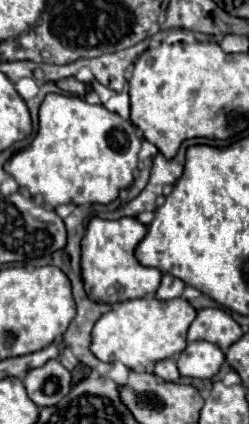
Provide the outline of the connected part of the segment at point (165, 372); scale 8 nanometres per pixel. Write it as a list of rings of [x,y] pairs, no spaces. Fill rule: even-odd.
[[[166,358],[166,360],[156,362],[152,372],[156,378],[160,378],[164,382],[178,382],[178,378],[180,378],[178,368],[176,368],[176,358]]]

